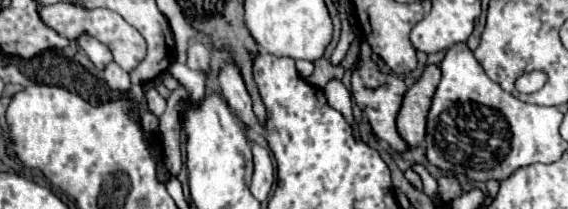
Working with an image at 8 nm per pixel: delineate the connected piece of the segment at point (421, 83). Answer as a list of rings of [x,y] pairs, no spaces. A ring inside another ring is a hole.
[[[429,65],[403,97],[401,109],[397,113],[397,131],[411,149],[425,139],[425,121],[439,79],[441,79],[439,67]]]

